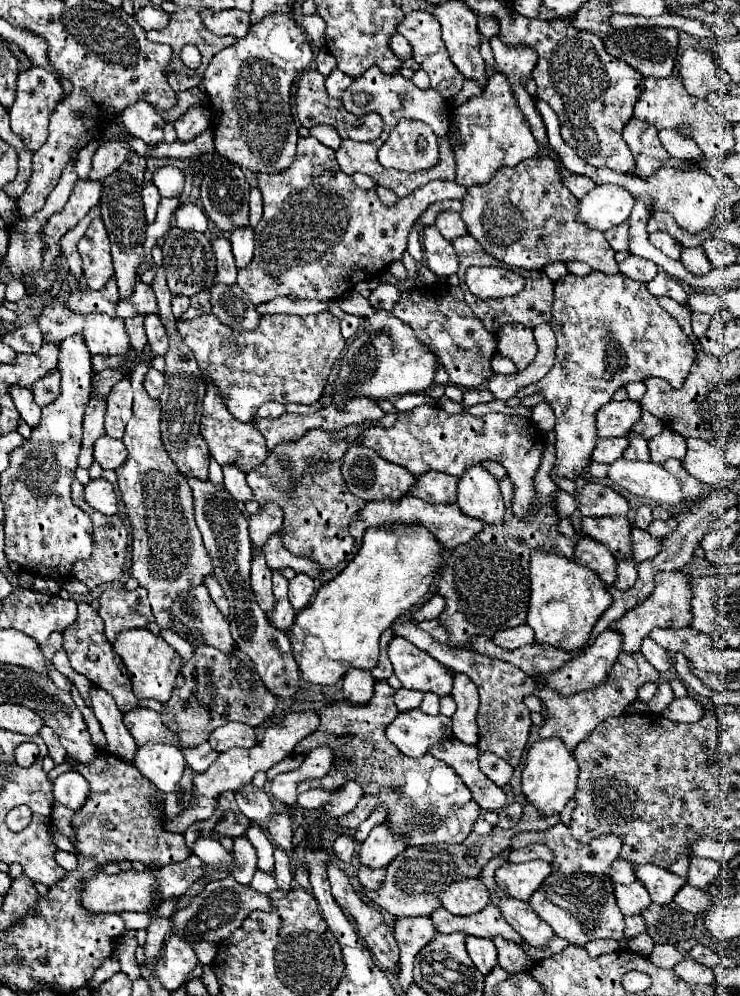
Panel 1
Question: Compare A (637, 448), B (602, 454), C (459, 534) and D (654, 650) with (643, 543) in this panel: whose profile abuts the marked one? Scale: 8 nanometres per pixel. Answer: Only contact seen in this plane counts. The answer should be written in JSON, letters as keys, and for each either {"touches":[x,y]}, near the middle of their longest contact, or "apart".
{"A":"apart","B":"apart","C":"apart","D":"apart"}

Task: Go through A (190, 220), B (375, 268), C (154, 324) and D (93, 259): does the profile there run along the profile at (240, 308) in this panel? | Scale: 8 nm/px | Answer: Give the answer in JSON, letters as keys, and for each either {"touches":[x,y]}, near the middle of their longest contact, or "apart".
{"A":"apart","B":{"touches":[245,293]},"C":"apart","D":"apart"}

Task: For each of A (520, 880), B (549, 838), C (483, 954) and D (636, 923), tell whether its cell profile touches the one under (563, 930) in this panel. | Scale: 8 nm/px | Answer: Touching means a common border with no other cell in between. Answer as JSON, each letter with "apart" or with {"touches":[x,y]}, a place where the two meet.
{"A":{"touches":[540,884]},"B":{"touches":[579,872]},"C":"apart","D":{"touches":[624,926]}}

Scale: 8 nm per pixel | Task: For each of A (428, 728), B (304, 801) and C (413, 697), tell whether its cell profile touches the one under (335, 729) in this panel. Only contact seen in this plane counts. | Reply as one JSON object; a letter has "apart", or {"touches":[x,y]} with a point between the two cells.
{"A":{"touches":[397,746]},"B":{"touches":[322,787]},"C":{"touches":[394,702]}}

